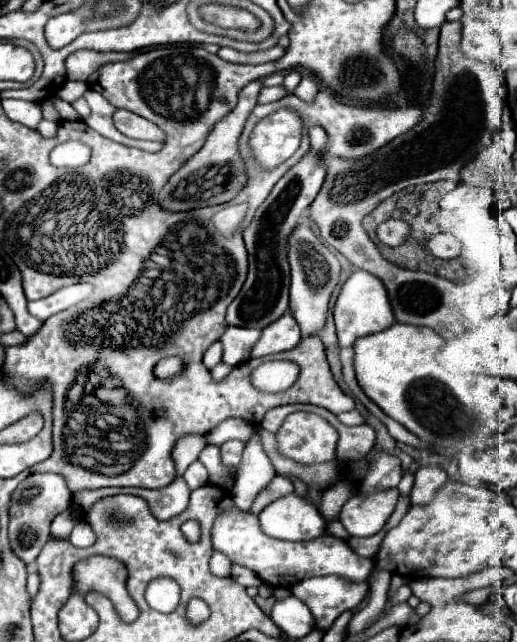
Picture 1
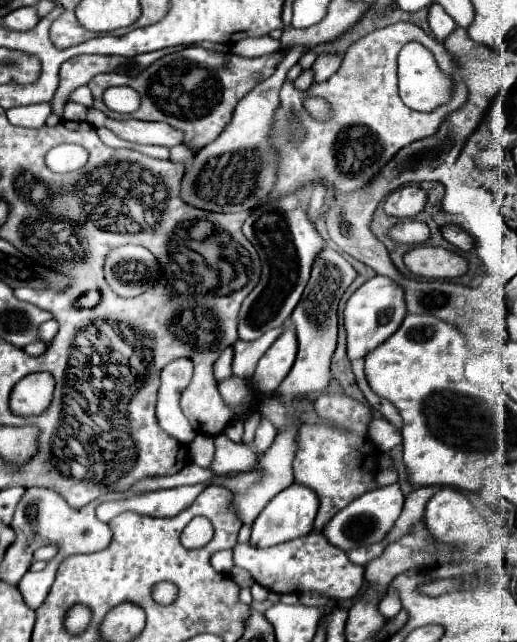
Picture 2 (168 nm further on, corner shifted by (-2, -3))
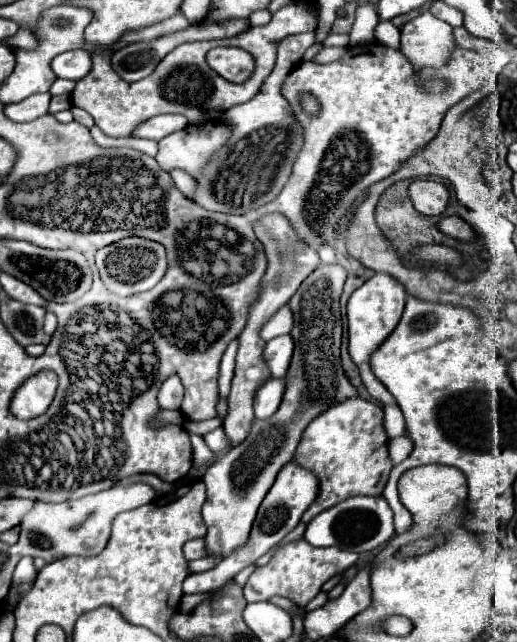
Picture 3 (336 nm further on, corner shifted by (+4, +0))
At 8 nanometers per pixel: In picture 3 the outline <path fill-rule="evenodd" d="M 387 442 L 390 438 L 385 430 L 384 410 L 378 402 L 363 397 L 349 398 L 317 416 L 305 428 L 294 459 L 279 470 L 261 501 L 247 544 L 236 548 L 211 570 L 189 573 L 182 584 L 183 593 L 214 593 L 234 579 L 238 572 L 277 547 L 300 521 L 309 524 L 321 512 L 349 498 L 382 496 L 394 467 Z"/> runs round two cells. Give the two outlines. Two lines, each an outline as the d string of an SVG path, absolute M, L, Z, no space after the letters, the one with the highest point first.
M363 397L349 398L328 408L305 428L295 451L299 465L312 470L319 481L319 493L301 516L309 524L315 516L356 496L382 496L393 461L387 450L390 442L384 425L383 406Z
M296 459L290 460L283 468L279 470L275 478L275 482L257 511L257 515L252 525L249 541L246 545L236 548L230 556L221 560L217 566L207 570L207 572L189 573L188 579L185 579L182 584L184 594L200 594L201 592L214 593L227 584L235 575L250 566L255 564L261 556L267 554L271 548L277 547L284 538L297 526L304 512L309 509L311 503L317 498L319 493L319 481L317 476L304 466L299 465Z

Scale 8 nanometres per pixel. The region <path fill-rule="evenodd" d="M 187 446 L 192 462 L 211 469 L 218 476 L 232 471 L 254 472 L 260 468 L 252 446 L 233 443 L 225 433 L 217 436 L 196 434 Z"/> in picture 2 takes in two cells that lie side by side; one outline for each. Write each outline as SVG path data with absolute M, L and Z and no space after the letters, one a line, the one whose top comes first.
M225 433L214 436L214 444L214 463L208 468L216 475L221 476L232 471L254 472L260 468L258 456L250 444L233 443Z
M196 434L188 446L190 451L190 460L199 467L208 468L214 463L216 452L214 436L209 434Z

